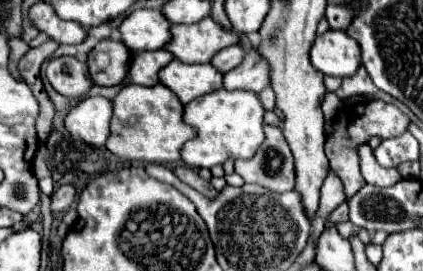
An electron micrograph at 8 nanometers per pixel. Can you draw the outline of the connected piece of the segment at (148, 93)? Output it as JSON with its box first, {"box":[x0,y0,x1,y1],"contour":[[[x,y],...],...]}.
{"box":[107,84,195,164],"contour":[[[127,84],[115,96],[111,136],[107,140],[107,150],[115,156],[123,160],[171,164],[181,160],[181,148],[191,138],[195,138],[195,128],[189,128],[183,122],[183,104],[167,86],[155,84],[147,88],[139,84]]]}

